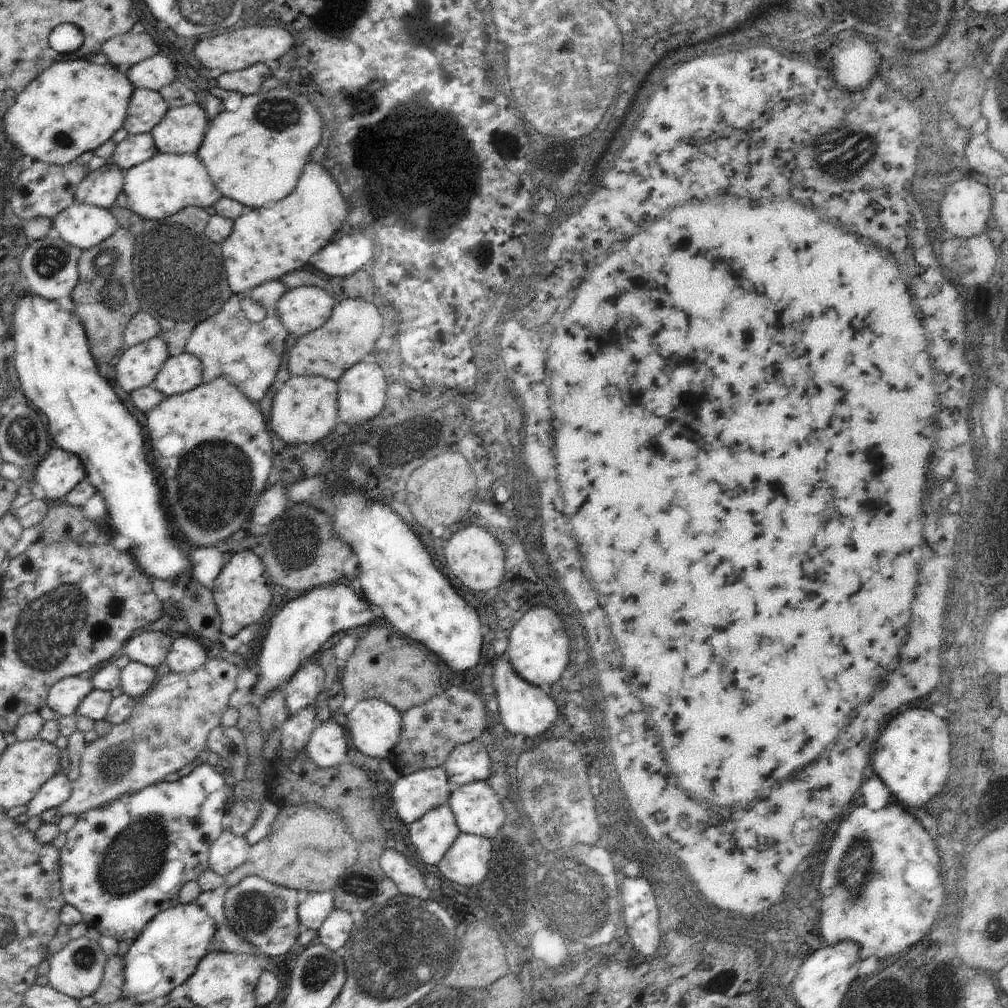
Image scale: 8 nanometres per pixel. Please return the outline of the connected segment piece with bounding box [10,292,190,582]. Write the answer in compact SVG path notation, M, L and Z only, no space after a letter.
M26 292L15 302L12 320L10 351L14 358L14 368L18 372L20 388L24 396L38 410L46 414L45 420L48 420L47 425L50 428L48 432L56 448L80 456L80 460L88 468L88 480L106 498L114 528L120 534L134 538L132 554L144 566L146 574L160 580L176 582L188 570L190 560L184 556L184 552L178 546L170 542L168 520L162 514L162 502L160 502L162 490L154 478L154 470L146 464L147 448L144 446L146 442L142 436L142 428L136 422L136 418L124 407L110 384L98 373L84 324L74 312L60 309L56 299L48 300L32 292Z

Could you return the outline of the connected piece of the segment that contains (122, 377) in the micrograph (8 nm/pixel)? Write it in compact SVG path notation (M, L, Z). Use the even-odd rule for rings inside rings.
M160 335L126 349L115 365L117 384L129 393L145 387L154 380L168 357L166 341Z

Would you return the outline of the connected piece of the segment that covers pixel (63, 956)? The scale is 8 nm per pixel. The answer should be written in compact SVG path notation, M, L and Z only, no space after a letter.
M87 935L71 940L60 952L48 958L49 966L48 985L55 988L58 992L67 994L80 1000L86 996L93 995L103 979L103 970L108 962L99 941L90 940Z

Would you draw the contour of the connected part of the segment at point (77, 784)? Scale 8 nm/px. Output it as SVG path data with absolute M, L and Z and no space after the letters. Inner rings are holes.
M222 658L207 660L191 673L169 673L143 694L134 705L131 715L119 725L114 725L108 735L86 744L81 757L80 775L73 782L71 795L58 808L64 815L81 815L90 809L112 802L118 797L164 781L168 774L178 772L196 756L206 750L207 736L221 724L221 718L229 707L229 700L236 688L240 667Z

